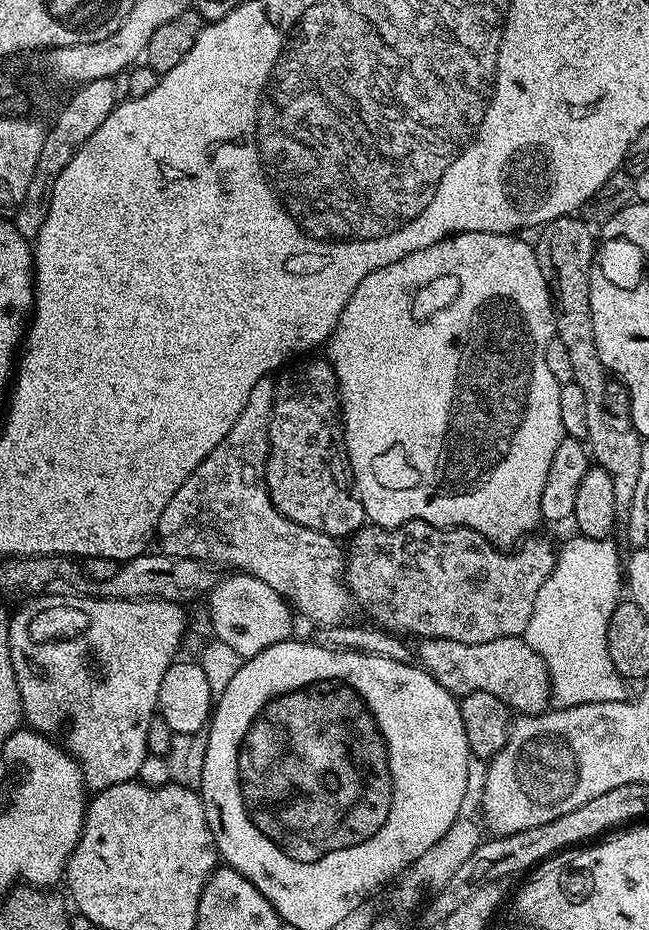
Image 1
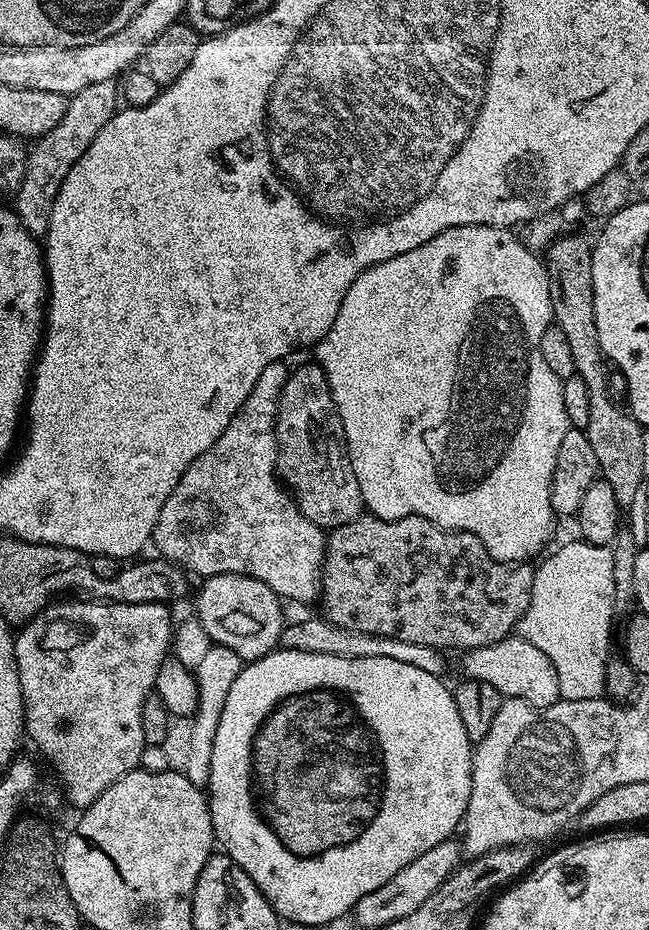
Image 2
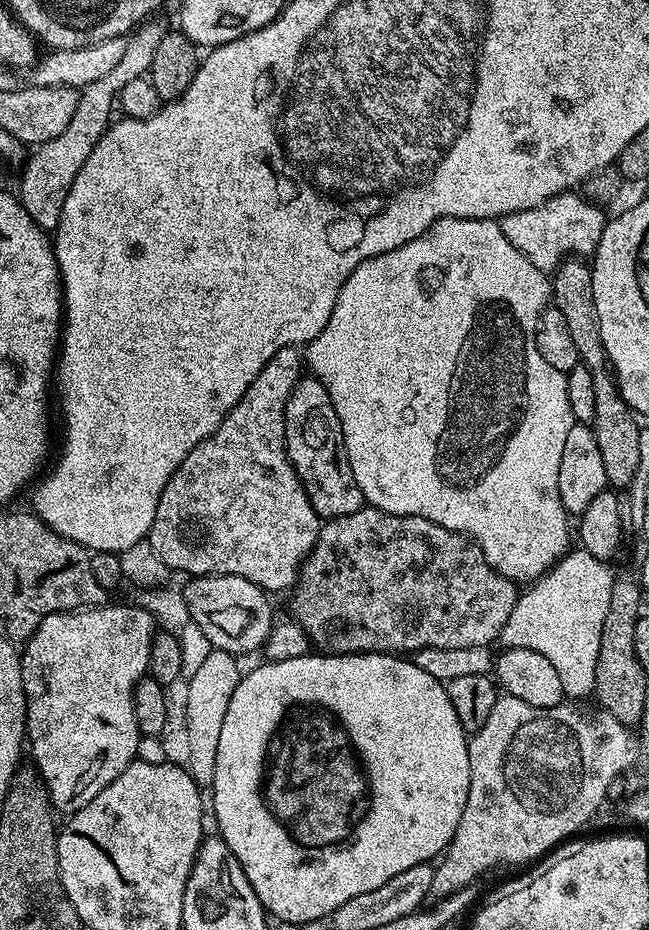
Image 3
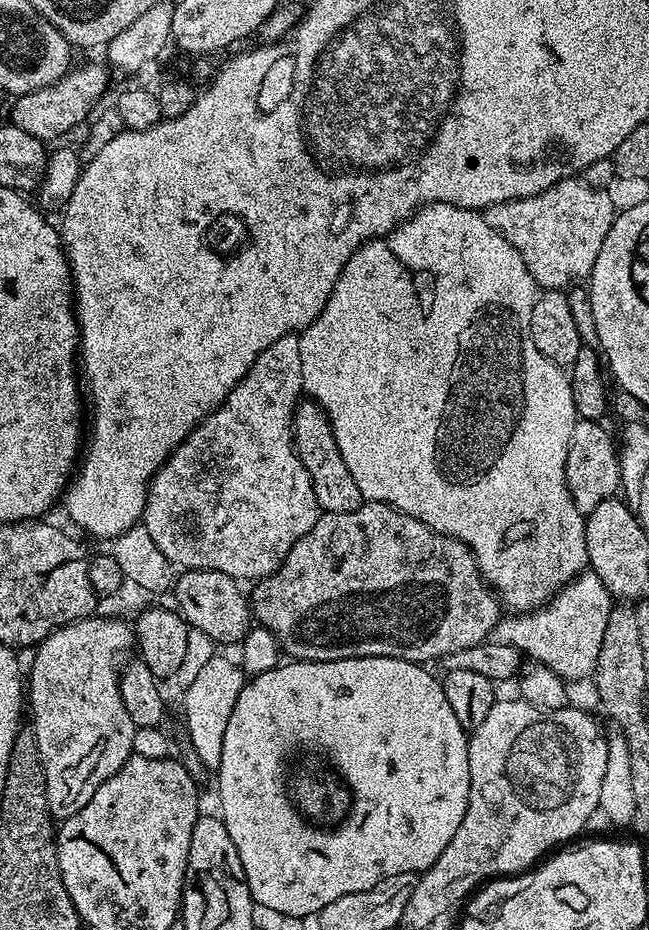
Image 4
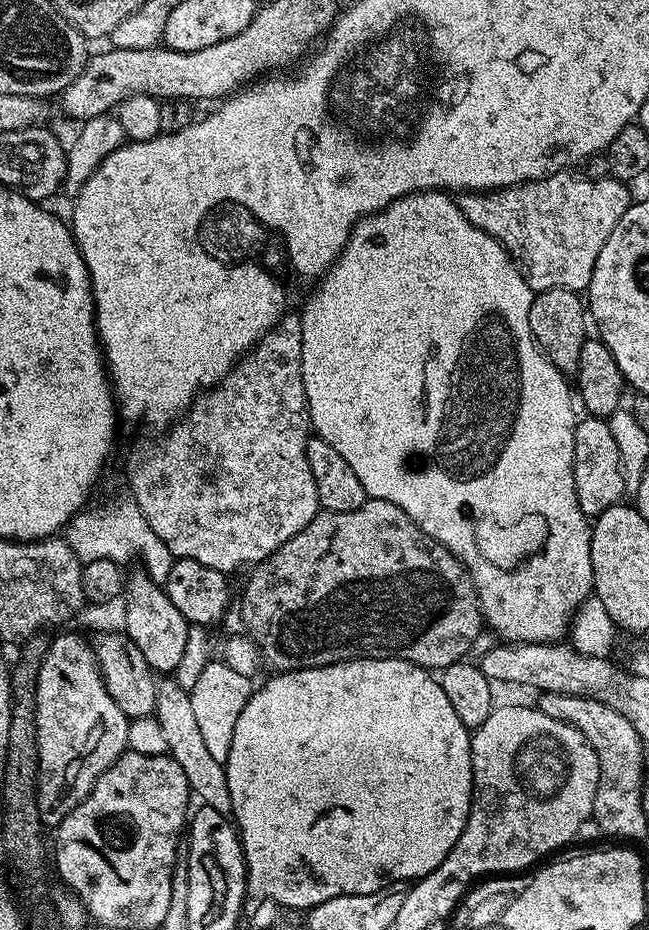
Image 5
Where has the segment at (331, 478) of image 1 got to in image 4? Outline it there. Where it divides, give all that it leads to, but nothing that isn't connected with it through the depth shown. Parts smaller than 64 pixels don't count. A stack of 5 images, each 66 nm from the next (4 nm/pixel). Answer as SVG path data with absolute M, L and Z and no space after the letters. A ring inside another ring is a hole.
M311 398L301 399L300 403L296 405L296 413L292 416L292 443L302 466L306 466L306 474L310 474L310 482L314 486L314 498L323 511L349 512L358 510L358 506L365 503L362 490L358 490L358 482L354 482L350 470L346 466L342 449L338 446L338 442L334 442L334 434L328 416L324 409Z

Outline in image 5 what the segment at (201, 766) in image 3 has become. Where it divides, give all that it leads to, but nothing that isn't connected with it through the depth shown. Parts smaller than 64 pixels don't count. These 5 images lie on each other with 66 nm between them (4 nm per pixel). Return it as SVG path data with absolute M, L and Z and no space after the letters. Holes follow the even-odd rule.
M220 658L209 659L192 690L189 691L191 707L195 713L204 744L210 750L211 757L224 765L230 754L230 738L234 734L234 726L242 714L246 702L250 702L254 691L253 677L238 674Z

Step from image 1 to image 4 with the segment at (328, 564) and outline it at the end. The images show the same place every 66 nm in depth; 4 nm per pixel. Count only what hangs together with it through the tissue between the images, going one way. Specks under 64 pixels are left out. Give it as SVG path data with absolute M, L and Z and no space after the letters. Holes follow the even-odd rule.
M289 334L278 338L278 342L274 342L274 346L266 346L266 350L262 350L262 354L258 354L254 366L250 366L250 370L242 378L242 382L238 382L238 386L234 386L234 390L230 390L230 394L225 400L169 454L168 460L152 476L152 481L148 483L148 497L144 507L142 525L149 531L150 537L154 540L155 545L162 550L162 554L177 569L218 570L222 574L232 576L238 582L265 580L270 574L274 574L274 570L278 570L278 566L282 566L282 562L286 558L286 554L290 554L294 542L298 542L298 538L302 538L302 534L306 534L306 530L310 530L310 526L314 526L322 509L314 498L314 486L310 482L310 474L306 474L306 466L302 466L292 443L292 416L296 413L296 405L302 399L303 386L299 335Z

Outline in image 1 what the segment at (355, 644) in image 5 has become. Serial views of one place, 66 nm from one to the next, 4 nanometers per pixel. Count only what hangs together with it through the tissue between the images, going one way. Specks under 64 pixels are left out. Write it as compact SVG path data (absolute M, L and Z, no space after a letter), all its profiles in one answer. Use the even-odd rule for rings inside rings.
M411 520L397 528L377 528L365 526L353 532L346 544L346 583L352 593L355 607L360 608L369 616L369 621L383 626L393 634L403 634L405 637L416 636L420 640L433 640L434 638L446 638L454 642L466 642L477 644L478 642L494 642L498 638L507 636L523 637L526 626L530 622L530 614L534 610L534 598L538 598L538 590L542 590L542 582L550 578L550 570L556 565L557 545L551 544L541 534L529 534L520 541L519 545L511 551L501 550L482 534L478 534L472 528L435 528L421 520Z

